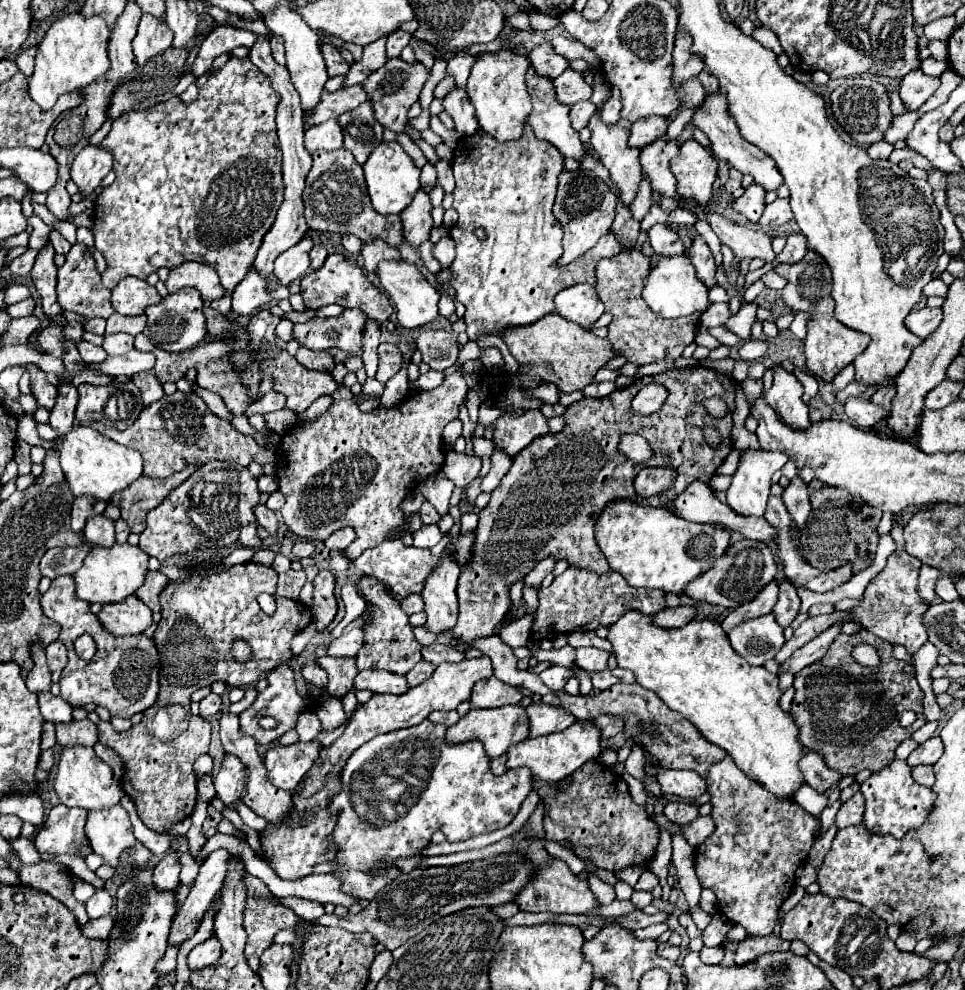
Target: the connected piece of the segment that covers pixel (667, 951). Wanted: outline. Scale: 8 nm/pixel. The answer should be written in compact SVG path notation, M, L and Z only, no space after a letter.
M662 942L658 944L658 954L668 958L670 962L678 962L678 956L680 956L680 948L678 946L672 946L670 942Z

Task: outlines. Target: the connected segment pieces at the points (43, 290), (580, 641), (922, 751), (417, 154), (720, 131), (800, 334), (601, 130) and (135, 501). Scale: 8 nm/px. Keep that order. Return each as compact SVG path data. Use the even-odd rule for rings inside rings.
M48 242L36 256L36 264L30 272L34 284L36 284L36 290L42 298L42 308L44 312L56 320L56 322L64 322L62 318L62 308L58 306L56 302L56 264L54 264L54 250L52 250L52 244Z
M592 630L570 634L570 636L568 636L568 644L570 644L572 648L578 648L578 646L596 646L596 648L602 648L602 650L612 652L610 642L604 640L604 638L598 638L596 632L592 632Z
M934 736L930 740L926 740L924 744L920 744L910 756L908 756L908 764L910 766L918 766L918 764L936 764L940 760L940 756L944 754L944 744L940 740L940 736Z
M405 133L397 134L397 142L403 147L405 152L412 158L414 164L418 168L422 168L426 162L427 158L420 150L420 148L412 141L412 139Z
M716 92L716 94L708 94L706 100L702 102L702 106L694 112L692 116L692 122L708 136L710 140L710 148L714 152L716 158L720 160L726 160L730 166L734 166L738 172L742 174L752 174L756 184L764 186L764 190L776 190L784 180L782 180L782 174L778 174L778 168L776 164L772 162L772 158L768 158L768 154L756 150L756 146L752 146L750 142L746 142L738 128L736 128L736 122L728 116L728 110L726 110L726 98L724 94Z
M796 314L796 318L794 318L794 322L790 324L790 330L792 330L792 334L796 336L796 338L800 338L800 340L804 340L804 336L806 336L806 322L808 322L808 314Z
M596 114L588 124L592 138L590 144L600 158L600 162L608 168L612 184L620 192L620 202L624 206L630 206L638 194L642 172L640 172L640 150L628 146L628 130L622 130L620 126L606 126L600 120L600 114Z
M184 468L178 474L172 474L166 480L158 480L158 478L148 478L148 476L140 476L134 484L130 484L124 492L114 494L110 504L118 506L122 512L122 520L126 520L126 524L130 526L132 532L140 534L146 528L146 514L156 508L172 488L176 488L178 484L182 484L196 468Z

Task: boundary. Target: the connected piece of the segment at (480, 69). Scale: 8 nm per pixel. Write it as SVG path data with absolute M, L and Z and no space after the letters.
M504 48L498 52L482 52L476 56L476 62L472 66L466 92L476 108L478 124L484 132L492 134L496 140L516 140L522 136L522 130L526 126L526 116L532 110L530 96L526 92L524 76L528 70L528 58Z

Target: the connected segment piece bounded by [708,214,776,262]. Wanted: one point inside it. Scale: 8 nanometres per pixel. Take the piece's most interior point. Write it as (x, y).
(746, 243)

